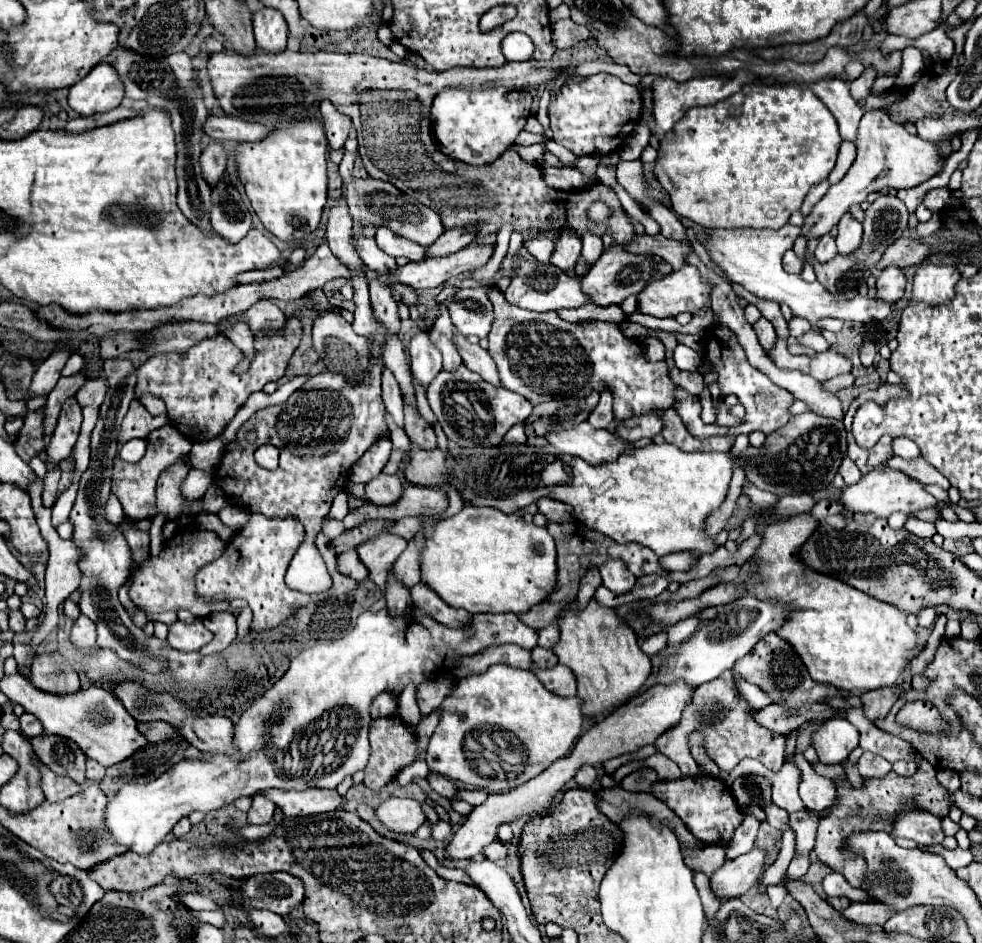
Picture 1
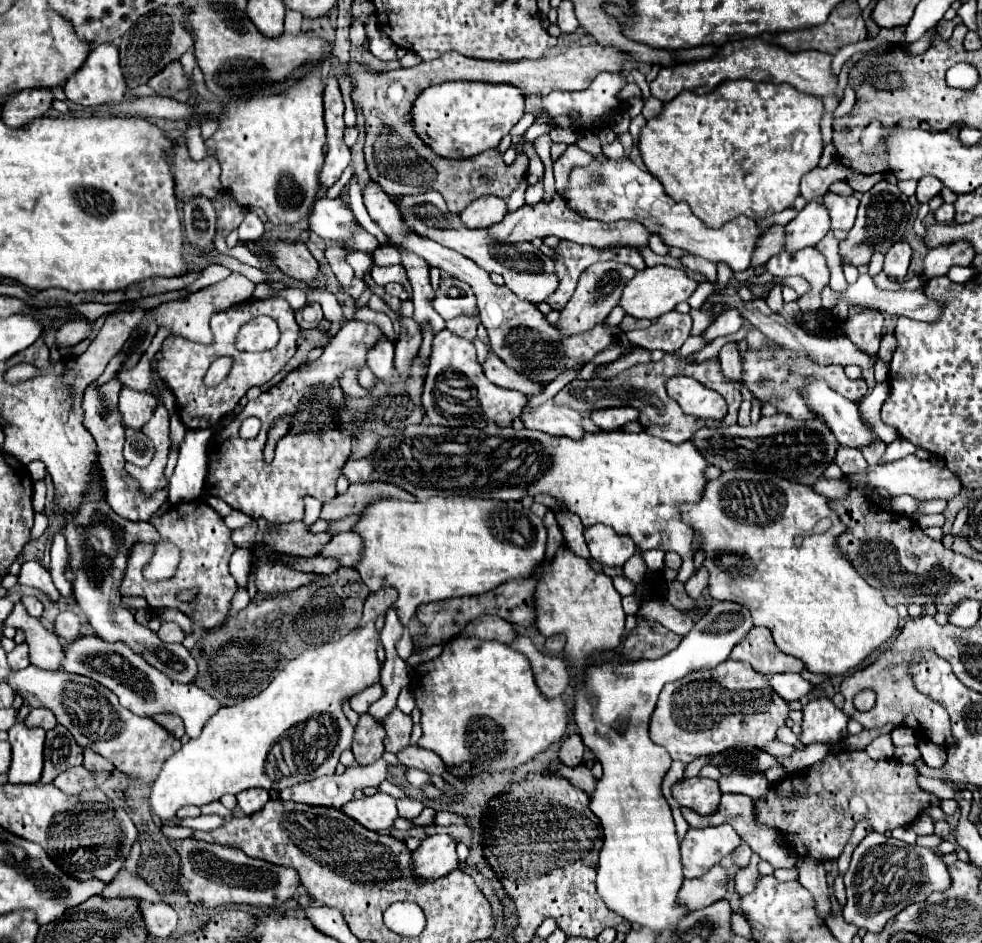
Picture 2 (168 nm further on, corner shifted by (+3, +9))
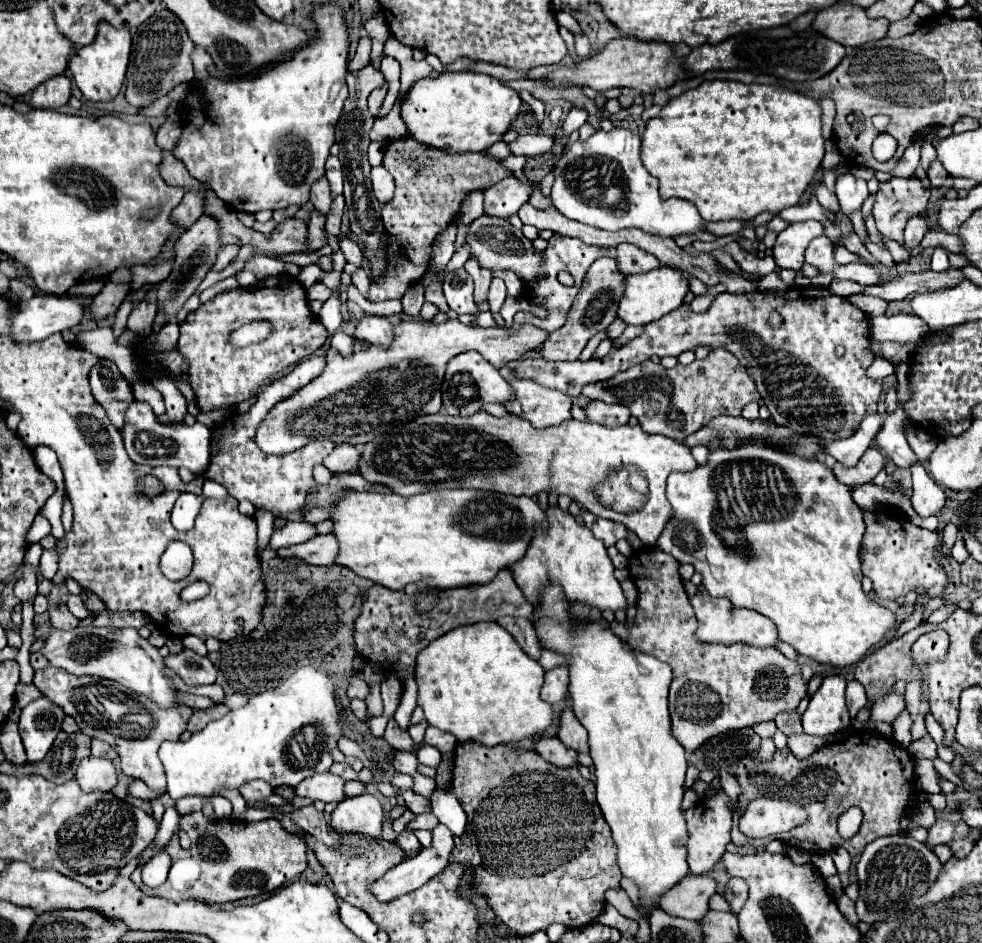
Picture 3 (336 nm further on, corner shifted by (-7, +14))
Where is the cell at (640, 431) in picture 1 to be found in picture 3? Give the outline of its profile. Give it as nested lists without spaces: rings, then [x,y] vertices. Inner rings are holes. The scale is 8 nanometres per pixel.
[[[590,400],[584,406],[584,412],[590,422],[602,424],[602,426],[622,426],[630,418],[628,408],[622,408],[620,404],[606,404],[606,402],[594,402],[594,400]]]

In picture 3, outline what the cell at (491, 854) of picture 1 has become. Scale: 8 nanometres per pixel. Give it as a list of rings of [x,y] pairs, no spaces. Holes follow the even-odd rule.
[[[428,812],[428,814],[416,814],[414,820],[408,822],[406,830],[408,830],[408,832],[416,832],[416,830],[432,830],[436,824],[438,824],[438,820],[436,820],[436,816],[434,816],[432,812]]]

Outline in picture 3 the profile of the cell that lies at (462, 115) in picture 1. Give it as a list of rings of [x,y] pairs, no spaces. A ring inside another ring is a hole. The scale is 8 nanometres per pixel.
[[[446,72],[440,76],[430,76],[422,78],[412,84],[412,88],[406,92],[402,98],[400,114],[402,120],[406,122],[406,128],[410,130],[412,138],[418,142],[440,148],[446,152],[482,152],[494,142],[502,140],[504,132],[510,128],[510,124],[518,118],[520,114],[522,100],[516,90],[502,86],[496,78],[486,76],[486,74],[476,74],[476,72]]]

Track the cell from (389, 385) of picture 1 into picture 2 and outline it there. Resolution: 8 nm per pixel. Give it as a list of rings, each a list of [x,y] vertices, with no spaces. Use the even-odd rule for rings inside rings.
[[[382,337],[382,341],[378,341],[378,345],[374,349],[370,349],[368,367],[372,369],[372,373],[380,381],[384,381],[384,383],[392,381],[392,375],[394,375],[394,345],[386,337]]]

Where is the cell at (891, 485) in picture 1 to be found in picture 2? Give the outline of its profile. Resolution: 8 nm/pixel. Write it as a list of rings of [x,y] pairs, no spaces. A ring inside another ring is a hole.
[[[908,455],[904,459],[896,459],[896,461],[872,467],[866,473],[866,487],[876,489],[876,491],[886,491],[892,497],[910,495],[910,497],[916,497],[922,501],[930,501],[930,499],[946,499],[948,501],[948,499],[956,497],[962,489],[958,477],[954,477],[948,469],[938,467],[932,461],[920,461],[916,455]]]

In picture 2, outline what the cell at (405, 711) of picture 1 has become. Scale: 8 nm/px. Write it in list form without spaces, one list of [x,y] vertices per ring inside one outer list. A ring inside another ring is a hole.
[[[434,497],[430,501],[378,501],[370,505],[366,513],[362,513],[354,531],[366,537],[366,553],[362,561],[356,565],[362,581],[372,589],[380,589],[384,585],[398,589],[398,609],[402,609],[402,625],[404,635],[398,641],[400,659],[408,659],[412,655],[412,643],[408,637],[408,619],[416,613],[418,605],[430,601],[446,601],[452,597],[466,595],[482,595],[510,579],[528,579],[544,561],[546,553],[546,527],[540,517],[536,517],[530,509],[526,509],[520,501],[494,501],[494,499],[478,499],[478,497],[450,497],[440,499]]]

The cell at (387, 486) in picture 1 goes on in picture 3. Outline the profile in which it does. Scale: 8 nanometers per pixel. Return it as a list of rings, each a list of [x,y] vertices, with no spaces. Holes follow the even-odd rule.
[[[340,444],[336,446],[326,458],[324,458],[324,466],[330,472],[358,472],[358,458],[360,458],[360,450],[356,446],[350,444]]]

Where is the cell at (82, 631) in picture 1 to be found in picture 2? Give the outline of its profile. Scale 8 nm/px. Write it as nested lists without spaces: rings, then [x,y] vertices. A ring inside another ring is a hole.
[[[64,611],[56,617],[54,633],[66,641],[76,641],[80,637],[80,619],[72,611]]]

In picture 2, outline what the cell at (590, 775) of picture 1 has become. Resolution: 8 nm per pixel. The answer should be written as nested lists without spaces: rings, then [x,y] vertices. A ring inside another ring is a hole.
[[[570,735],[570,737],[566,737],[566,741],[560,747],[560,759],[568,767],[578,767],[584,759],[584,751],[586,751],[586,747],[584,747],[582,739],[578,735]]]

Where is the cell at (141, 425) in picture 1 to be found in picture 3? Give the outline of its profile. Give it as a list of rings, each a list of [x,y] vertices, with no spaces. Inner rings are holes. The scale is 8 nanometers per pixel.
[[[136,382],[134,384],[134,398],[140,400],[140,402],[148,402],[152,406],[152,410],[156,412],[156,416],[162,416],[166,412],[166,406],[164,406],[164,398],[160,396],[160,392],[148,384],[148,382]]]

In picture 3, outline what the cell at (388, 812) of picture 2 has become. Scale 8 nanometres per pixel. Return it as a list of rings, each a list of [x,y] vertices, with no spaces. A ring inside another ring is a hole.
[[[364,792],[338,804],[332,812],[330,828],[338,834],[360,834],[364,838],[378,838],[386,814],[376,796]]]

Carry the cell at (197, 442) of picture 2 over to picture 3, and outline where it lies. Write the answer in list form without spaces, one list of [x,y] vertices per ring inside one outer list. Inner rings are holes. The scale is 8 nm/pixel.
[[[132,402],[124,416],[122,428],[124,448],[132,462],[148,464],[148,466],[184,466],[194,474],[202,474],[204,466],[210,460],[210,428],[204,424],[170,424],[160,420],[146,402]]]

